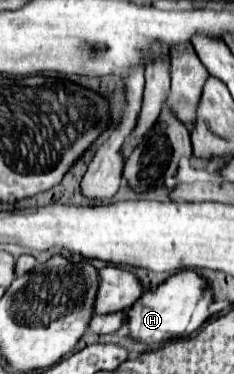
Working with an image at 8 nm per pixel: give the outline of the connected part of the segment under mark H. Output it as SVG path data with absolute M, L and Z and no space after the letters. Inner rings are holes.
M181 271L171 275L165 283L161 283L155 291L143 293L133 307L127 311L127 337L133 341L141 341L145 345L173 341L177 337L187 337L197 331L209 319L211 291L205 281L195 275L195 271Z

